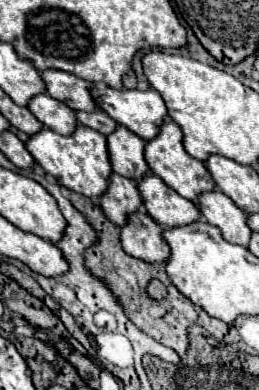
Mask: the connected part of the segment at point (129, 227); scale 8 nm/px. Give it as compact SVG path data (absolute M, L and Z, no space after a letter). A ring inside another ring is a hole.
M139 207L121 227L121 245L135 259L163 265L169 257L169 247L163 241L161 231L163 229L147 215L145 207Z

